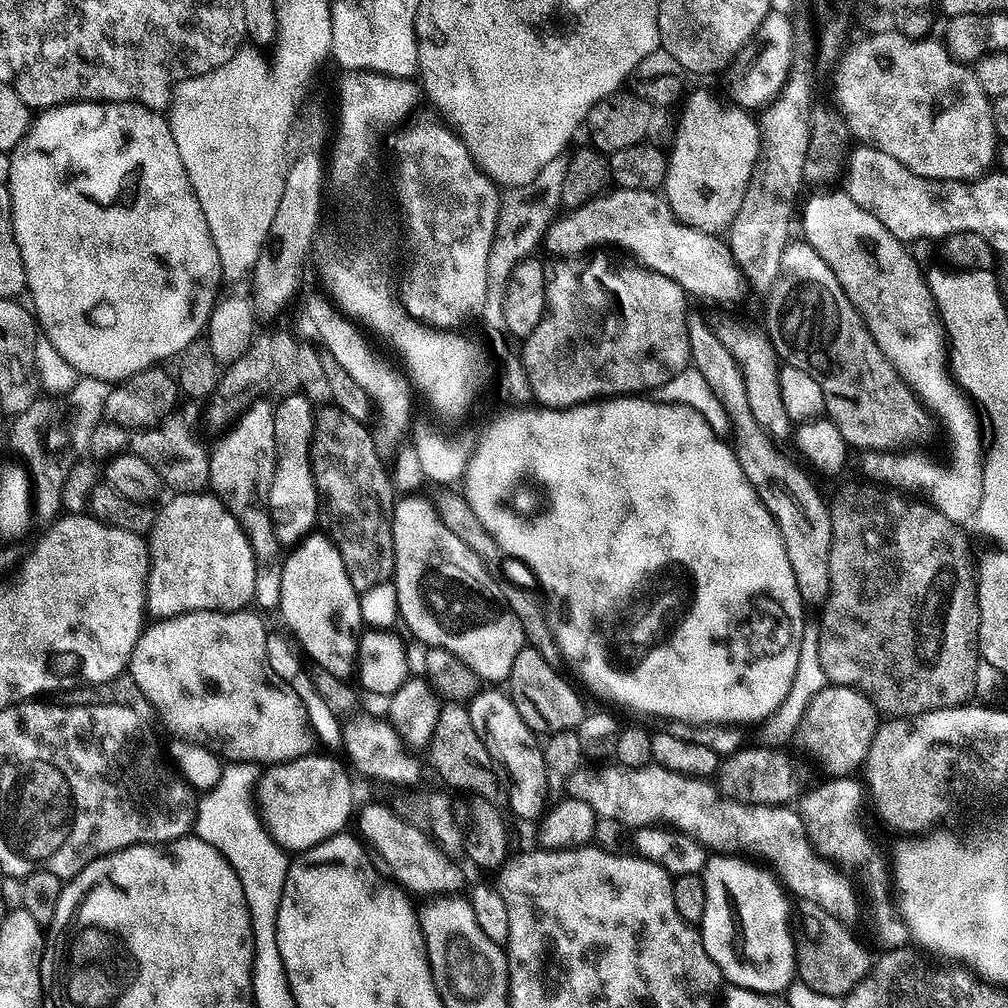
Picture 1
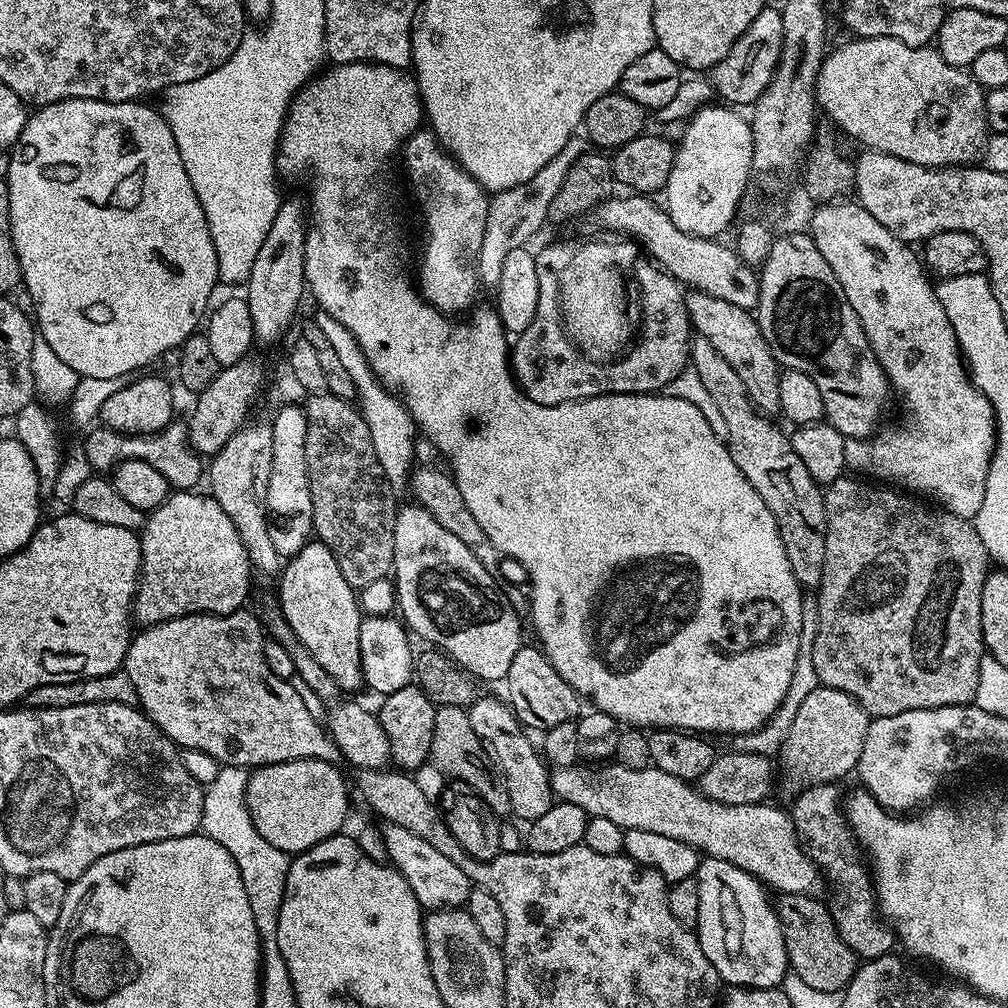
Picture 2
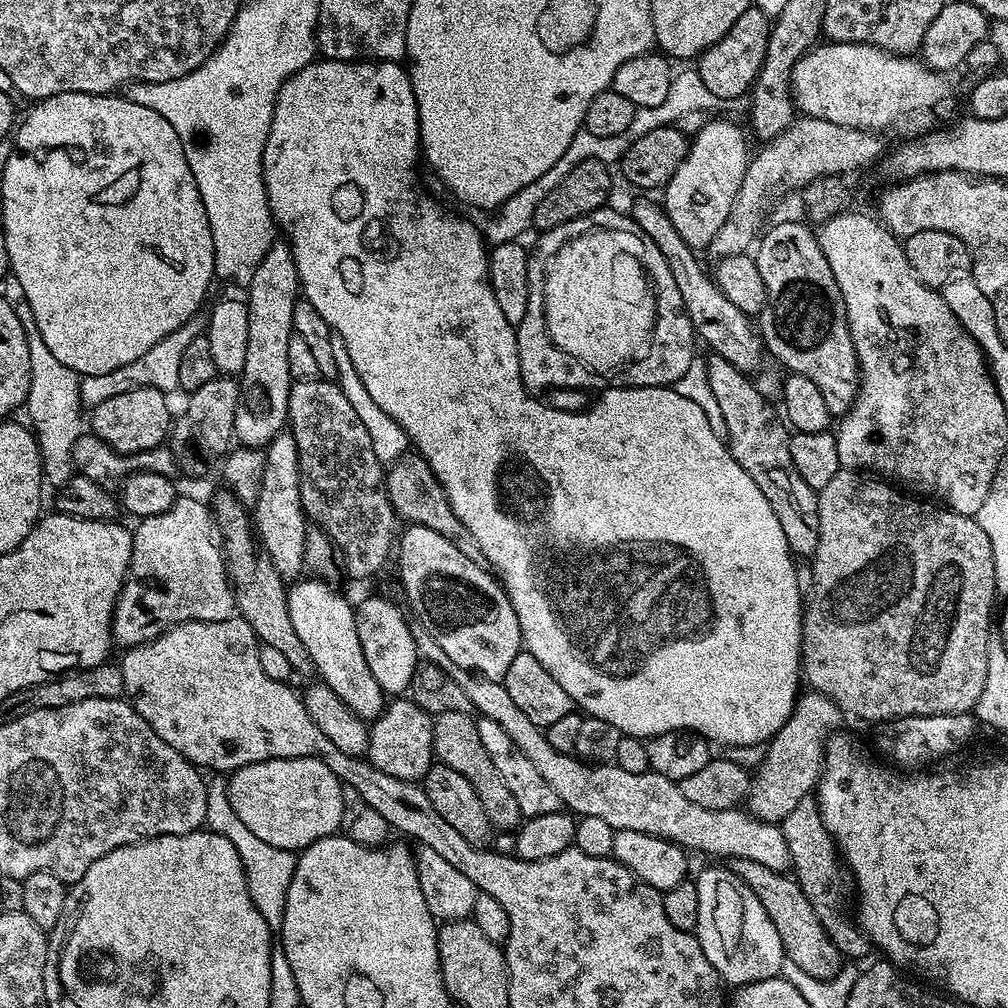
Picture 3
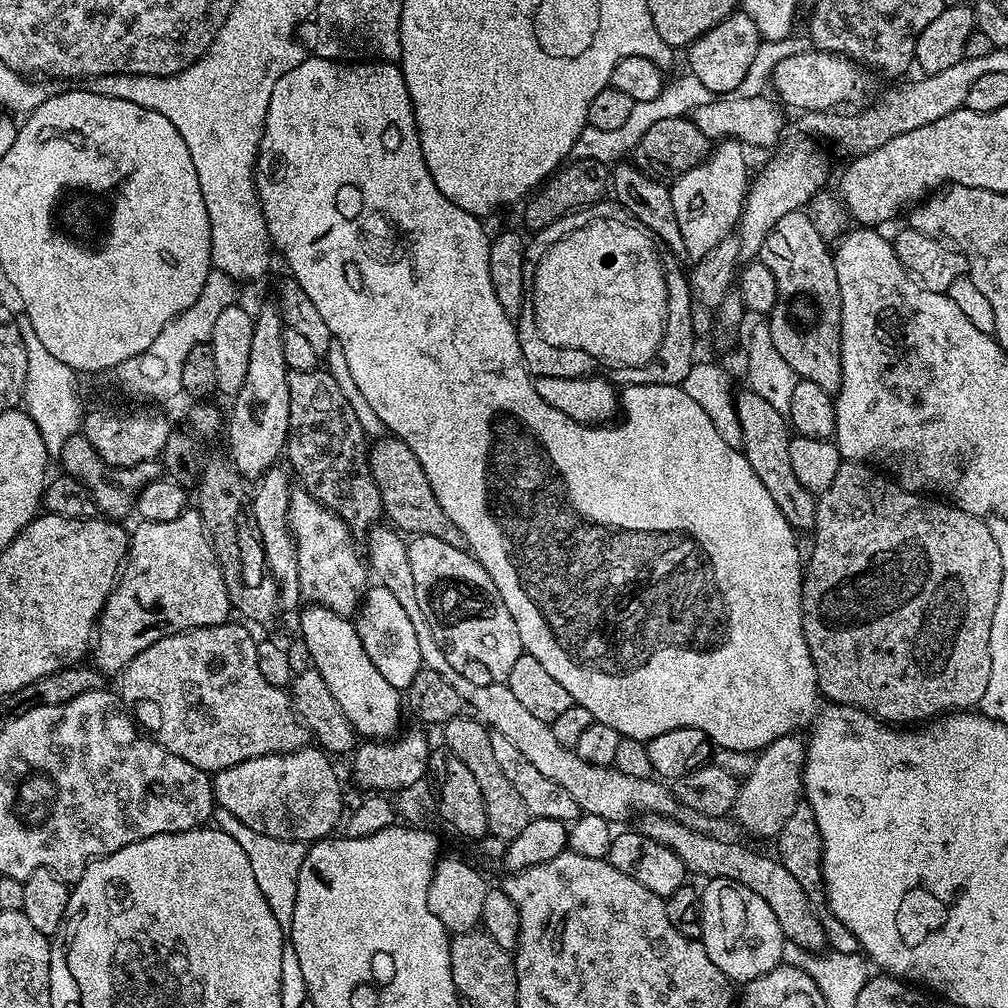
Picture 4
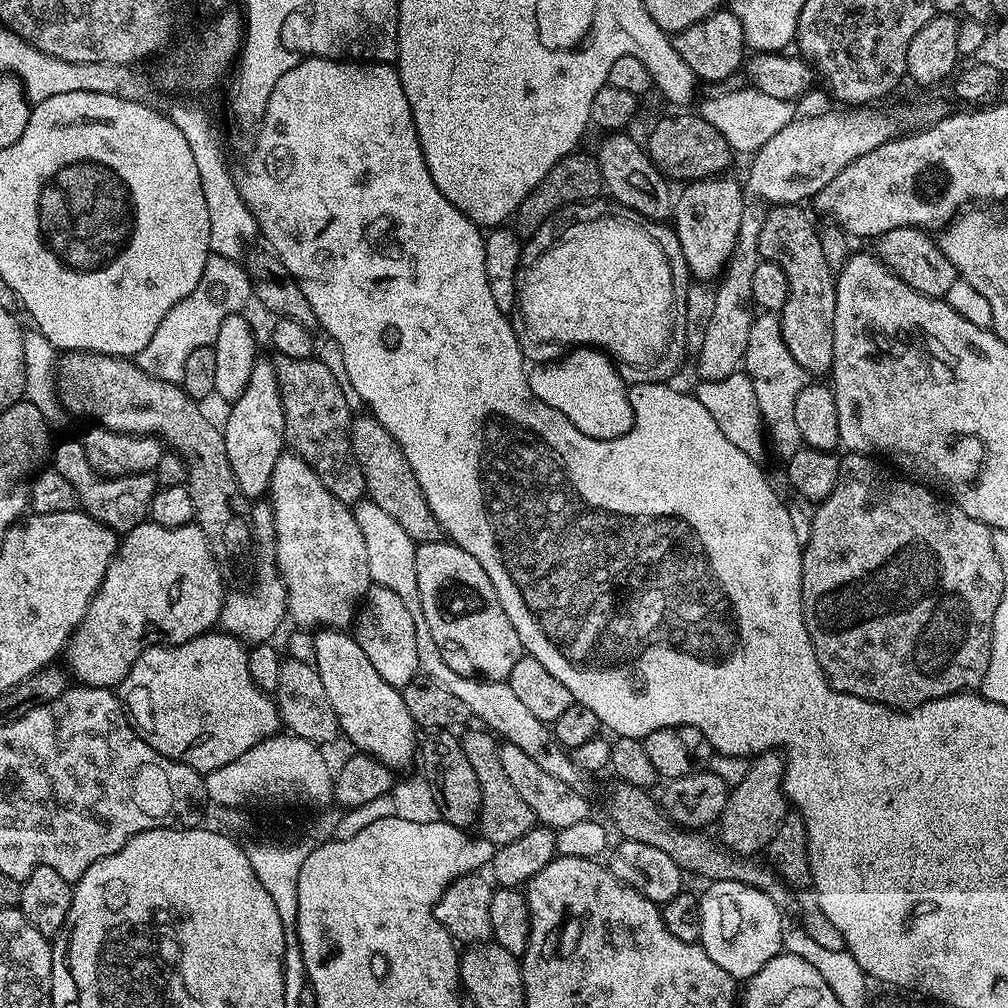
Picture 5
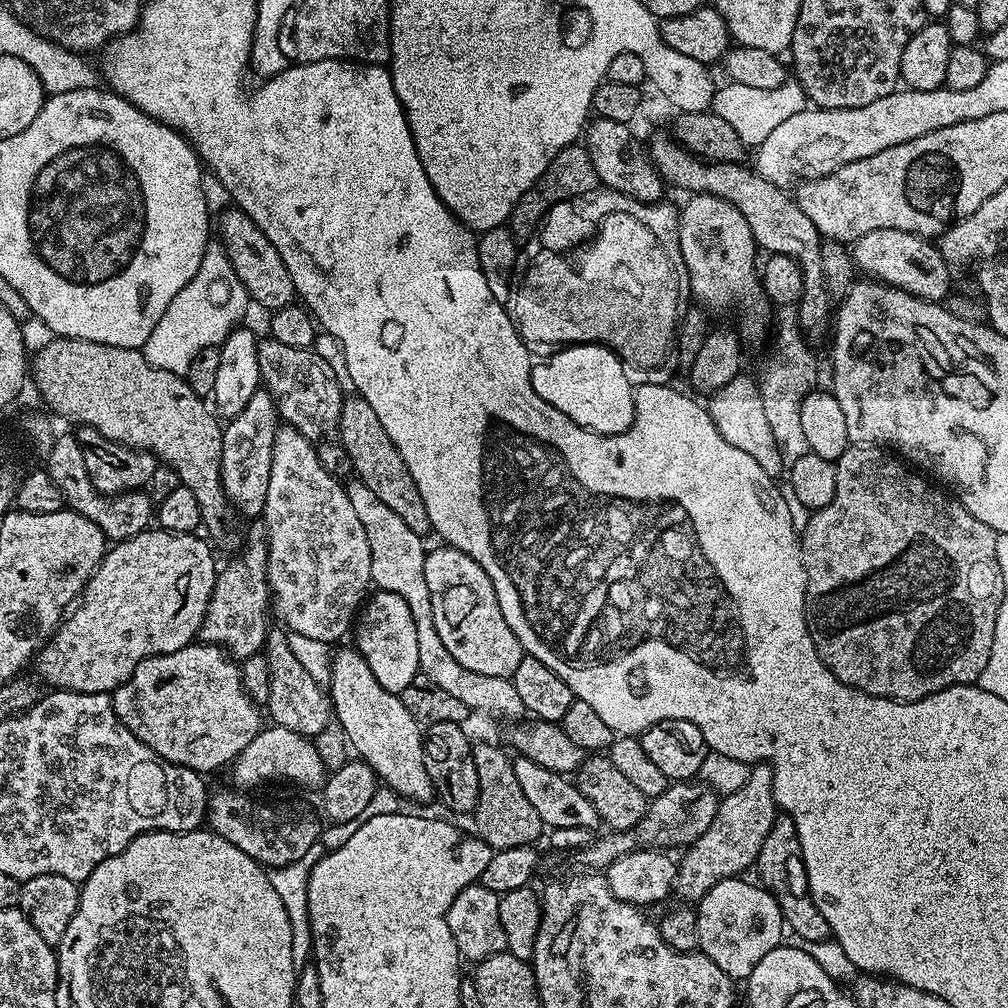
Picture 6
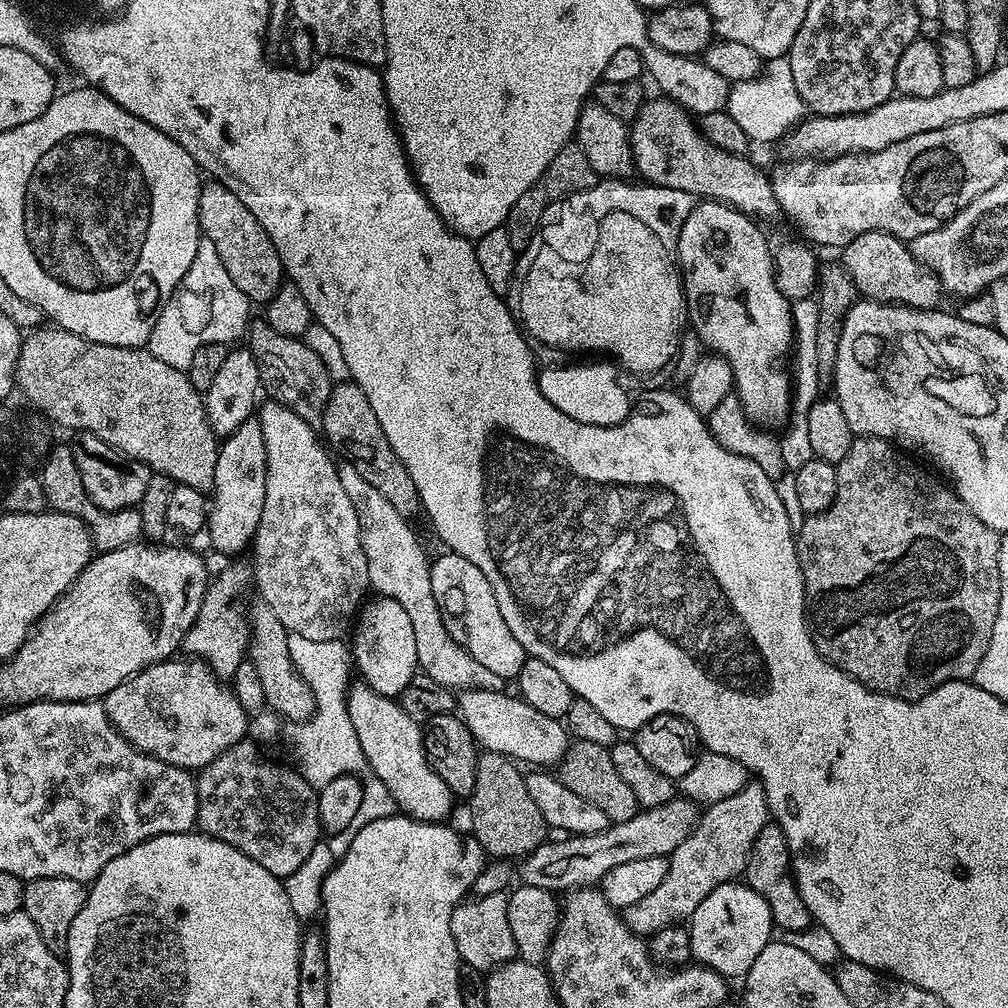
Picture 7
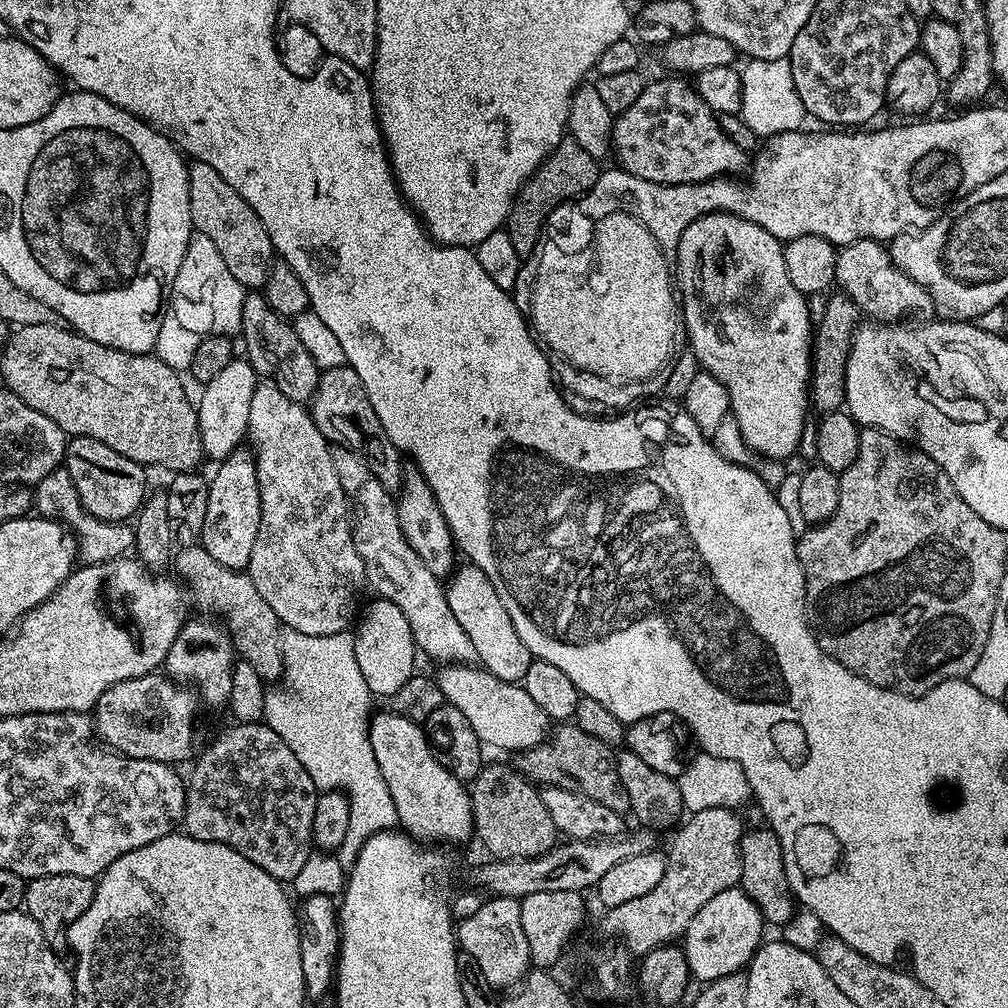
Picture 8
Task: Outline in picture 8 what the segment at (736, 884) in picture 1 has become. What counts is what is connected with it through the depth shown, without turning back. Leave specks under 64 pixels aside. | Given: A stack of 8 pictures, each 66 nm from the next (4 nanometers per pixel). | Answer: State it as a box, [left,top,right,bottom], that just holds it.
[682,886,765,982]

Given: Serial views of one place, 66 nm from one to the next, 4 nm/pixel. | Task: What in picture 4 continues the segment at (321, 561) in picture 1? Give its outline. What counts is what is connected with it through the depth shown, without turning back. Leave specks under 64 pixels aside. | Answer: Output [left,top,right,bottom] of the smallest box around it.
[299,604,402,740]

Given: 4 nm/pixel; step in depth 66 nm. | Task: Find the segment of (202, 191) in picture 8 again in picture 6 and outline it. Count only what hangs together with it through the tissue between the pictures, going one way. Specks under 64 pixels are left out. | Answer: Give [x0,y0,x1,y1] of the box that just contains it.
[218,206,297,310]

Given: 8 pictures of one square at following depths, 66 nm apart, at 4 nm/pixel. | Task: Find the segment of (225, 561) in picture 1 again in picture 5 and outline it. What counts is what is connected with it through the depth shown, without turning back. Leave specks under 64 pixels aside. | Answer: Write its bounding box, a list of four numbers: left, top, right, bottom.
[66,522,226,689]

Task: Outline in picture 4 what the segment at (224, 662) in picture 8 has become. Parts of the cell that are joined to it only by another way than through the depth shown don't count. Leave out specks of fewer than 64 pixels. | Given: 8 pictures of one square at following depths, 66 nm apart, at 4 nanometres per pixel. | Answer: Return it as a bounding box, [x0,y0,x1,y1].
[252,466,302,609]

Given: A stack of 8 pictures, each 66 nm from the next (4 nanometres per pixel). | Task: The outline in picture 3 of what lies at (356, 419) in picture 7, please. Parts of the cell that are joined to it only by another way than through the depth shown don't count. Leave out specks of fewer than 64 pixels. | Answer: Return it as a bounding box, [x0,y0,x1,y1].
[383,454,485,564]

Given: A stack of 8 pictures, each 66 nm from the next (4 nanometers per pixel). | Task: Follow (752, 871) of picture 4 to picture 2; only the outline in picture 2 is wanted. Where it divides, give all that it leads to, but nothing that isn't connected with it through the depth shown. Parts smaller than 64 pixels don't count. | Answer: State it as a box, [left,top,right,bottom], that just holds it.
[775,893,858,993]

